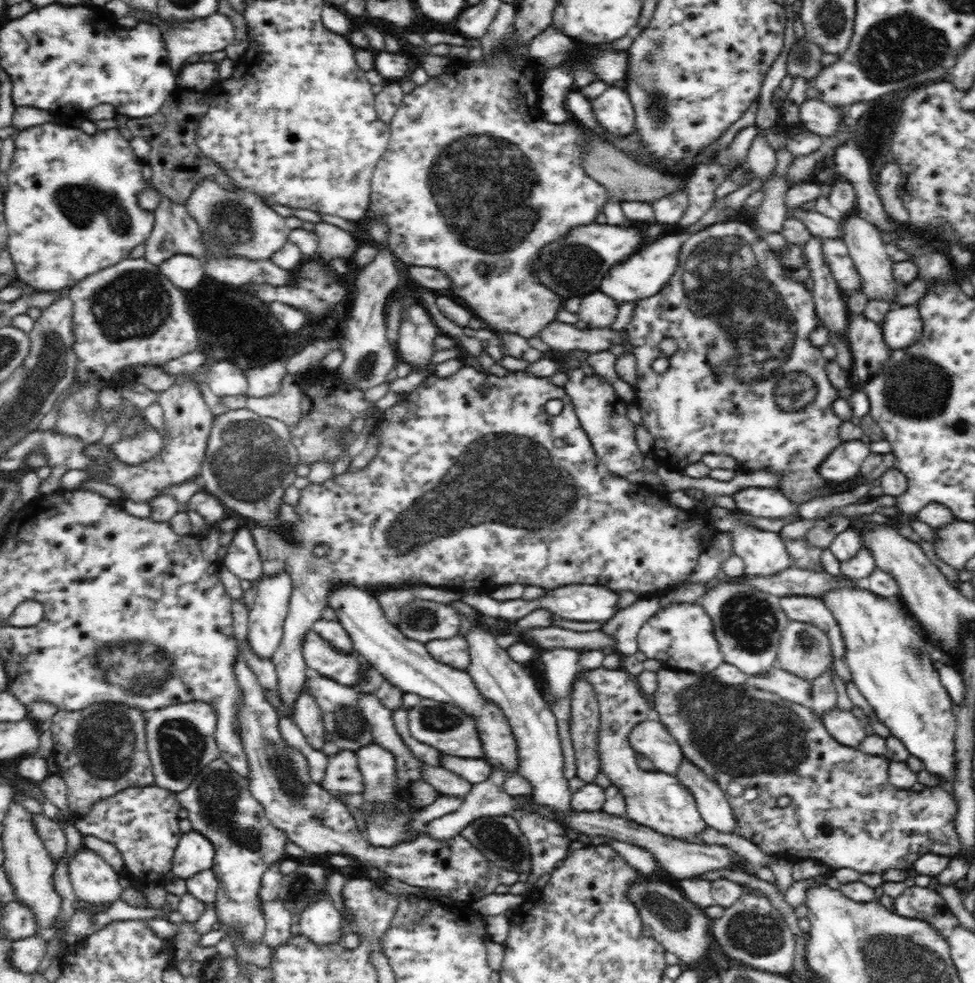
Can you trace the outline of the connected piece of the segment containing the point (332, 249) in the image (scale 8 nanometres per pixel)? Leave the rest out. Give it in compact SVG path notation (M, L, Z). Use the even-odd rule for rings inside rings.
M316 220L314 223L314 233L319 239L318 250L324 254L324 261L330 262L334 258L342 258L351 264L354 251L358 246L355 238L338 226L321 220Z

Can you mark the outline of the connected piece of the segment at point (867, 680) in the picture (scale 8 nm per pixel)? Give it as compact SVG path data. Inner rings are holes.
M835 589L821 597L823 603L835 615L835 620L843 632L846 653L843 660L848 664L851 678L862 696L870 703L879 721L884 724L891 736L895 736L906 746L912 756L922 761L923 769L934 778L940 778L942 785L951 790L952 780L956 779L955 734L957 722L954 703L942 686L939 672L932 665L930 653L937 646L927 642L915 628L911 615L902 602L880 597L867 589Z

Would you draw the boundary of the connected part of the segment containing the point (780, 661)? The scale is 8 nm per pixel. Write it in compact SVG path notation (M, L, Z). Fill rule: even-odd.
M789 620L779 641L776 662L778 668L812 681L822 671L832 667L833 659L828 637L820 628L806 622Z

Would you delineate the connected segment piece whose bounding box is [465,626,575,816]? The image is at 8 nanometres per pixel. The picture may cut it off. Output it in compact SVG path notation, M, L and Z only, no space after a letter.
M472 627L465 636L470 651L467 673L472 677L482 697L496 704L509 722L519 756L517 774L522 775L531 784L531 795L537 804L549 808L557 816L575 812L570 805L573 793L564 775L564 758L556 715L540 695L539 686L536 686L536 681L530 677L530 670L512 660L508 651L498 646L495 634L479 627Z

